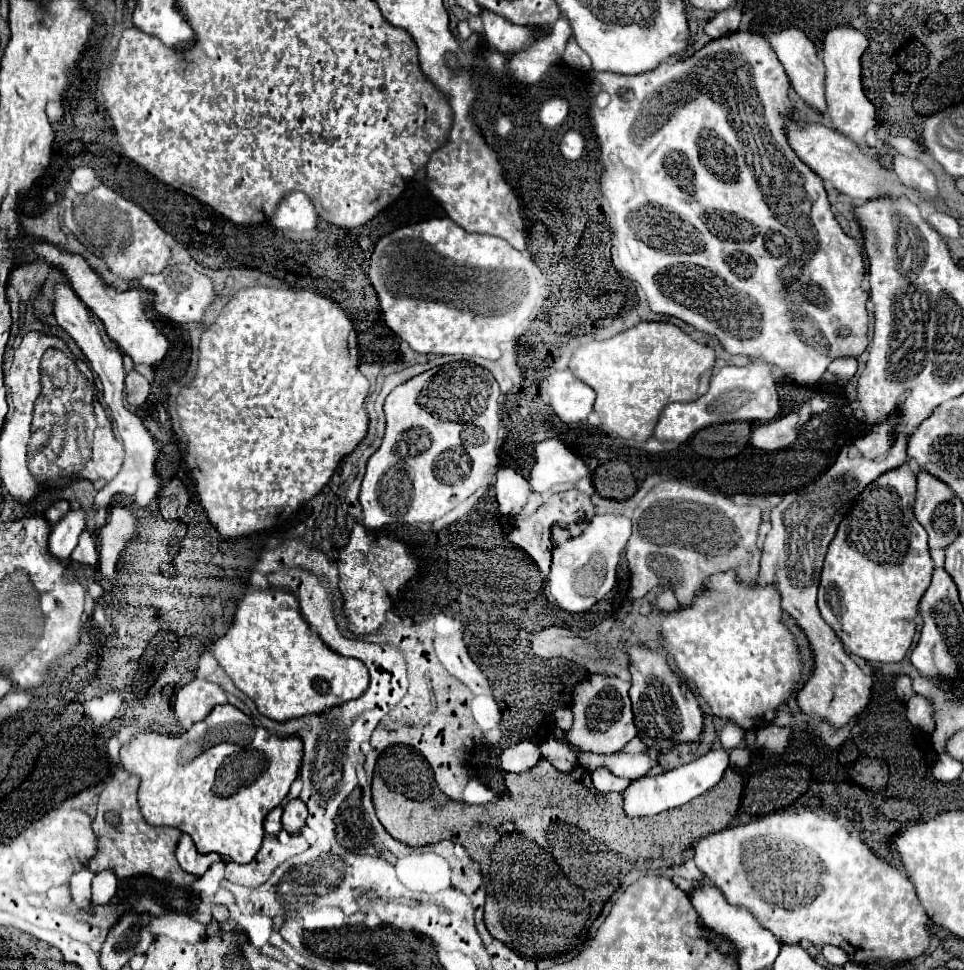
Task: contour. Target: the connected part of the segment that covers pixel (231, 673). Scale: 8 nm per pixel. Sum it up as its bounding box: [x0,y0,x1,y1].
[210,589,370,723]

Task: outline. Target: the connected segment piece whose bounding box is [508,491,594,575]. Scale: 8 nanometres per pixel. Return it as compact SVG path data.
M562 491L562 493L554 493L548 499L544 499L544 503L540 505L540 509L528 517L520 517L518 523L514 523L514 529L510 531L508 539L520 547L524 553L528 553L528 557L538 565L542 575L548 575L550 571L550 555L552 555L552 527L554 525L568 525L568 523L576 523L580 519L590 519L594 515L594 507L592 501L586 493L580 491Z

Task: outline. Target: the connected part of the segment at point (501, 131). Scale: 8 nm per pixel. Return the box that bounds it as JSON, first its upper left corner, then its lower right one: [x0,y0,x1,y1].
[494,115,515,139]

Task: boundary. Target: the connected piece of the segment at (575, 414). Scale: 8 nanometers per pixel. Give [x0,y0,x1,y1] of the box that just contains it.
[548,371,594,423]

